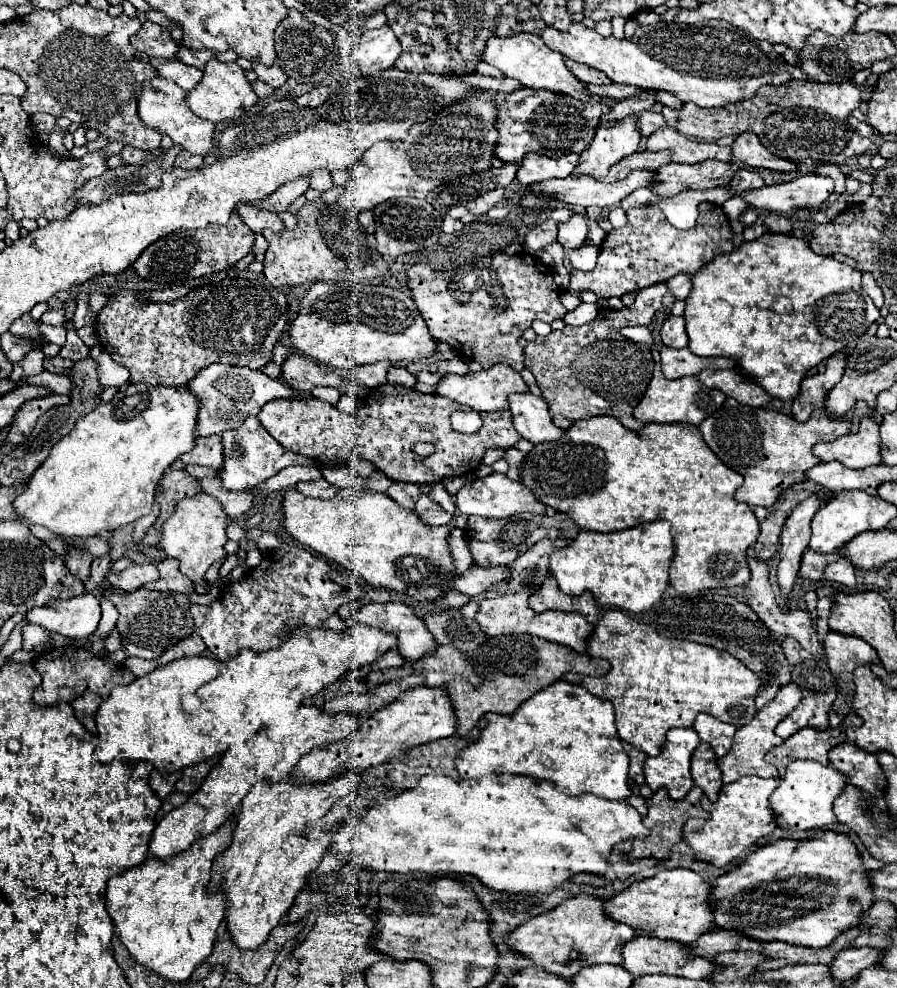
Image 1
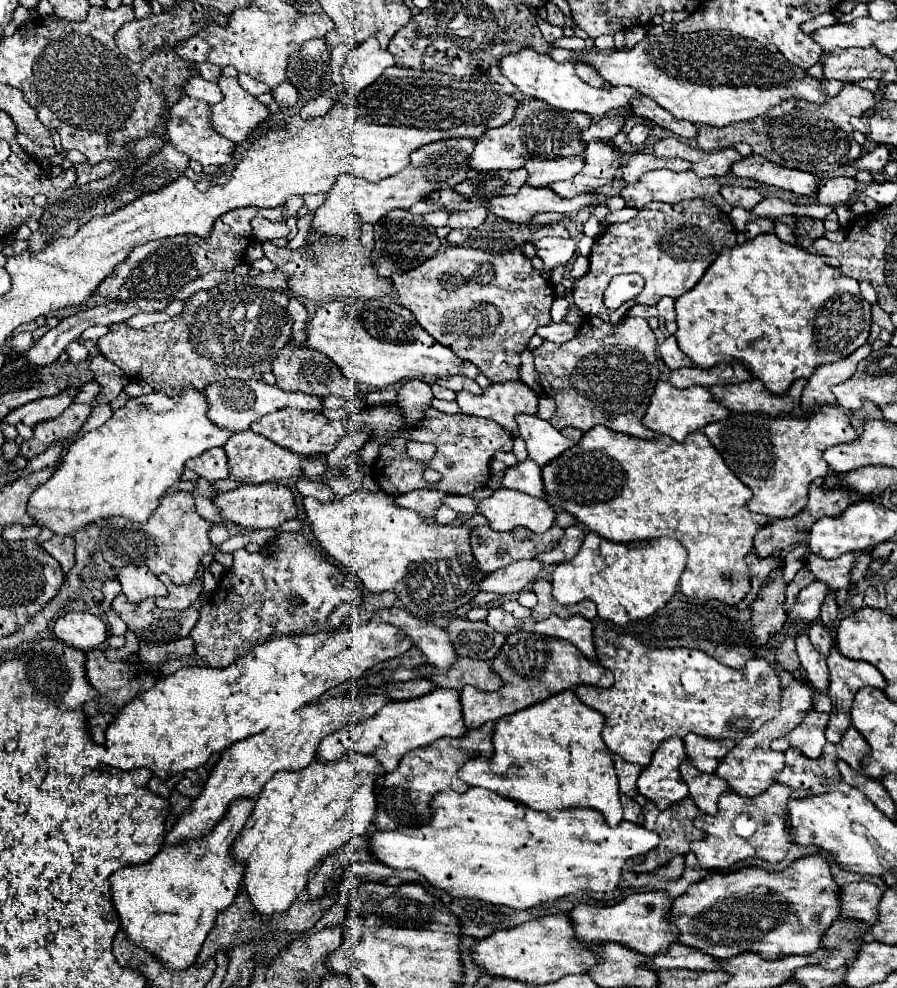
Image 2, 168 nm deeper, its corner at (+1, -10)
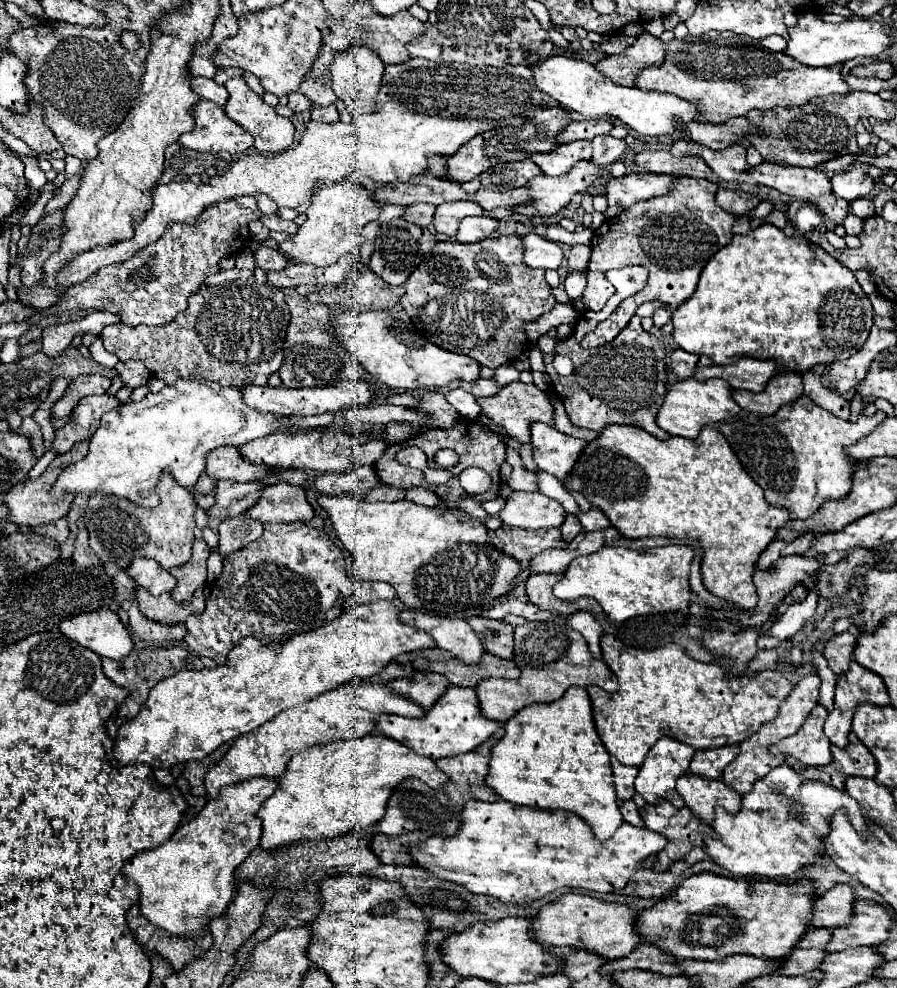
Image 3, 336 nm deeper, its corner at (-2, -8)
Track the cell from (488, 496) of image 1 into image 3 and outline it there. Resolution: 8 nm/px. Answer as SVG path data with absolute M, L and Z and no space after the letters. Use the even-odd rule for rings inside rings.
M513 491L499 511L499 517L505 525L521 529L539 529L539 527L561 527L567 513L551 497L543 493L525 493Z

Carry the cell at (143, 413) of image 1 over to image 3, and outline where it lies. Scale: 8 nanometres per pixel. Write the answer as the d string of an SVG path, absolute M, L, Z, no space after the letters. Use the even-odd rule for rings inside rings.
M189 377L189 379L179 379L175 383L177 383L177 387L167 385L155 395L149 393L139 403L129 401L129 403L123 403L123 405L115 407L113 411L105 413L101 417L101 427L91 437L87 457L63 469L63 473L59 475L57 483L51 489L53 497L59 499L65 493L75 493L75 495L83 493L83 495L91 497L95 491L101 491L101 493L113 493L117 497L129 499L139 507L155 507L157 493L153 491L153 487L157 485L161 471L171 471L179 485L193 487L197 483L199 475L205 471L207 453L211 453L217 447L223 447L223 445L239 447L239 445L249 443L257 437L265 437L265 435L271 435L279 429L285 429L287 425L301 427L301 429L309 429L309 427L315 429L315 427L325 427L325 425L333 423L331 413L317 415L317 417L297 417L297 415L283 417L283 415L271 415L271 413L251 409L249 405L243 403L241 391L237 387L223 387L223 385L209 381L209 379Z

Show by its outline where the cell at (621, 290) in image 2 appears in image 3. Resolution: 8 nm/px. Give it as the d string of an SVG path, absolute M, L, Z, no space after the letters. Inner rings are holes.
M625 267L619 271L607 271L605 277L615 287L613 297L607 301L607 305L599 313L585 311L581 315L581 319L577 321L573 335L569 339L557 341L557 345L555 345L555 353L567 355L573 359L573 363L575 363L573 375L569 375L569 377L557 375L557 371L553 369L553 355L543 357L547 373L551 377L553 391L563 401L571 423L577 427L601 433L601 429L605 425L625 423L625 425L641 427L657 439L669 439L671 435L665 433L663 429L659 429L655 423L657 411L663 405L663 397L667 393L667 349L663 347L663 343L657 337L643 331L641 319L635 315L627 323L627 327L613 341L609 341L603 347L597 347L597 349L581 349L579 347L579 341L582 341L585 334L593 331L601 321L607 319L611 315L611 311L623 299L631 297L633 293L637 293L645 287L647 269L645 267Z

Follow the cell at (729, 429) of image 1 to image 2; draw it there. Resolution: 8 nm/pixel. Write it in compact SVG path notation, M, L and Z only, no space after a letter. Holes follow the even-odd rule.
M820 407L812 417L768 417L754 413L730 413L724 421L704 427L706 437L722 455L732 473L752 489L752 499L746 507L770 519L798 515L808 499L808 485L814 479L826 477L830 471L822 453L840 443L850 443L858 437L850 425L850 417L840 407Z

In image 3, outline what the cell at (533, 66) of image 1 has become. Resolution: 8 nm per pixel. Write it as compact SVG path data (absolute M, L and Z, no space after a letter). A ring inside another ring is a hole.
M565 55L549 57L533 69L533 75L535 75L537 89L551 95L569 111L581 113L585 119L601 119L601 117L617 119L625 127L645 137L673 135L679 129L679 123L687 125L691 121L701 121L699 109L687 99L681 99L677 95L667 95L667 93L641 91L637 87L615 85L609 77L603 77L603 73L599 73L593 65L575 57L565 57Z

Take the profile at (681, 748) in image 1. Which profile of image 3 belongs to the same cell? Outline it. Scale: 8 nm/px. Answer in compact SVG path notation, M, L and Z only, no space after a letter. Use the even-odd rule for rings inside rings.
M663 737L659 739L651 751L647 753L645 763L639 767L639 775L635 779L635 791L647 801L647 803L657 803L659 799L669 799L669 801L678 809L685 806L682 797L675 791L675 781L677 777L681 777L683 773L689 771L689 763L693 757L695 749L691 749L689 745L683 745L679 741L671 741L671 737Z

